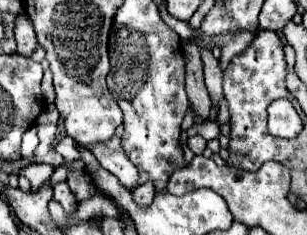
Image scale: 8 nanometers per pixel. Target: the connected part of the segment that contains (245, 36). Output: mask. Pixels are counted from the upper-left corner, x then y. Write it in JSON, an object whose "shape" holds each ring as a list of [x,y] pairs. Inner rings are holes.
{"shape":[[[237,32],[235,38],[222,48],[221,67],[225,69],[227,63],[238,54],[241,54],[253,41],[256,32]]]}

